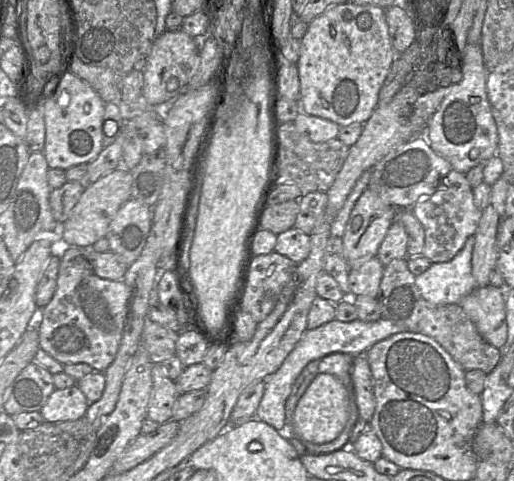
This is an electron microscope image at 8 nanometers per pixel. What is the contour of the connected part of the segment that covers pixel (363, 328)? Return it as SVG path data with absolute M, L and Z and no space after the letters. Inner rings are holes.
M383 318L372 322L361 320L341 322L333 320L314 330L306 330L281 367L275 373L265 378L265 392L255 418L273 427L276 431L286 432L285 403L292 392L297 378L310 362L322 359L333 353L345 353L352 356L365 354L377 342L404 331L404 327Z

